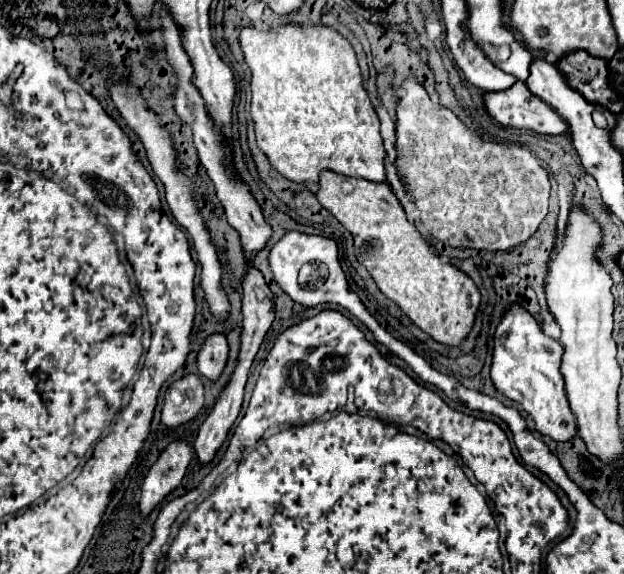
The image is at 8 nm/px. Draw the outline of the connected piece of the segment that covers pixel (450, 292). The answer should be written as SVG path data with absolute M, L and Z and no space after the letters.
M321 171L317 191L315 191L317 201L333 213L333 217L353 235L355 239L355 255L357 261L371 273L375 279L377 287L385 297L389 297L393 303L401 307L401 311L419 327L423 329L429 337L443 345L459 345L475 319L475 313L479 309L481 295L473 283L473 279L457 269L451 263L441 261L437 255L429 251L429 243L419 235L415 225L407 221L407 215L399 203L399 199L393 195L391 187L387 183L375 183L359 177L345 177L333 171Z

